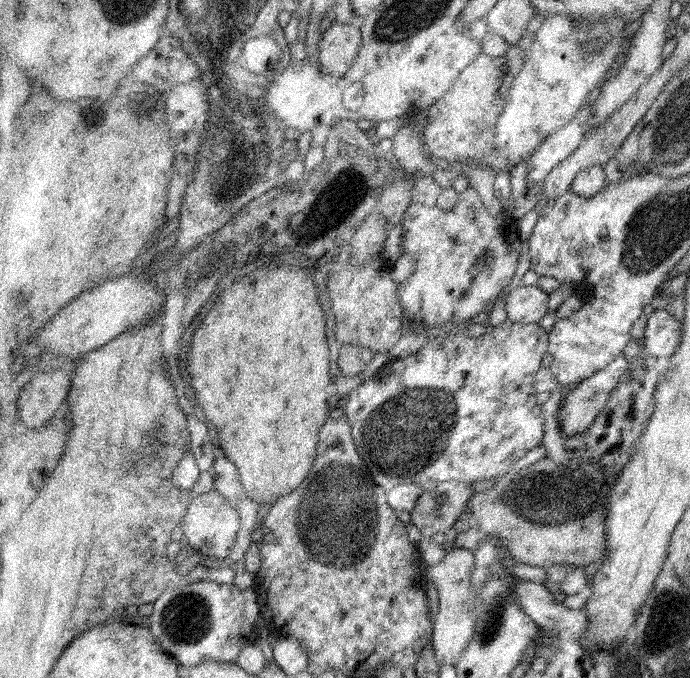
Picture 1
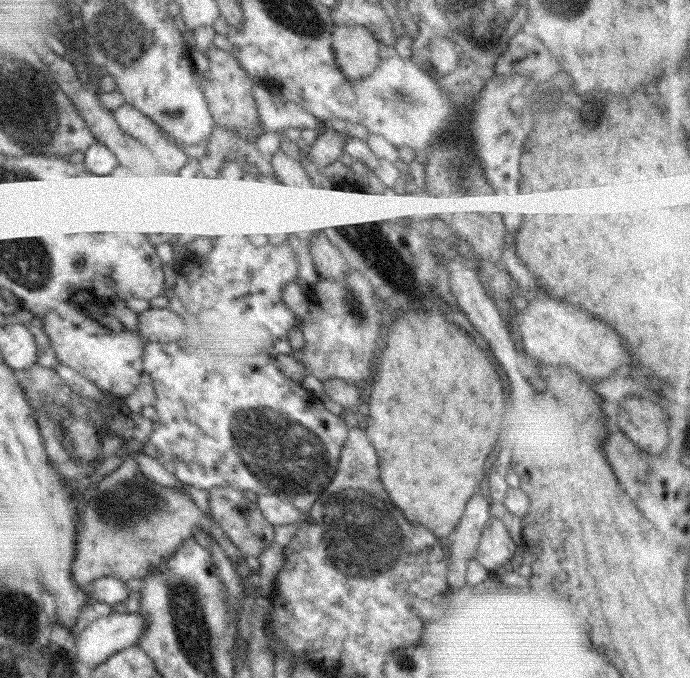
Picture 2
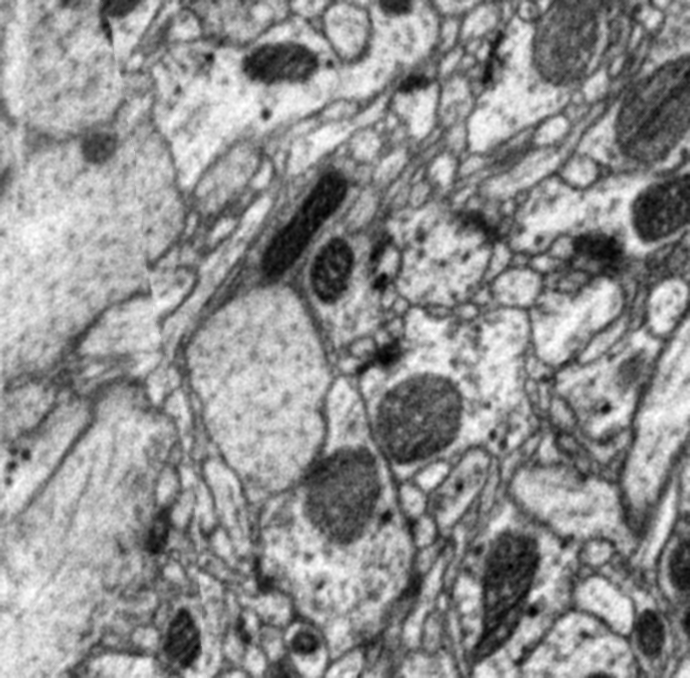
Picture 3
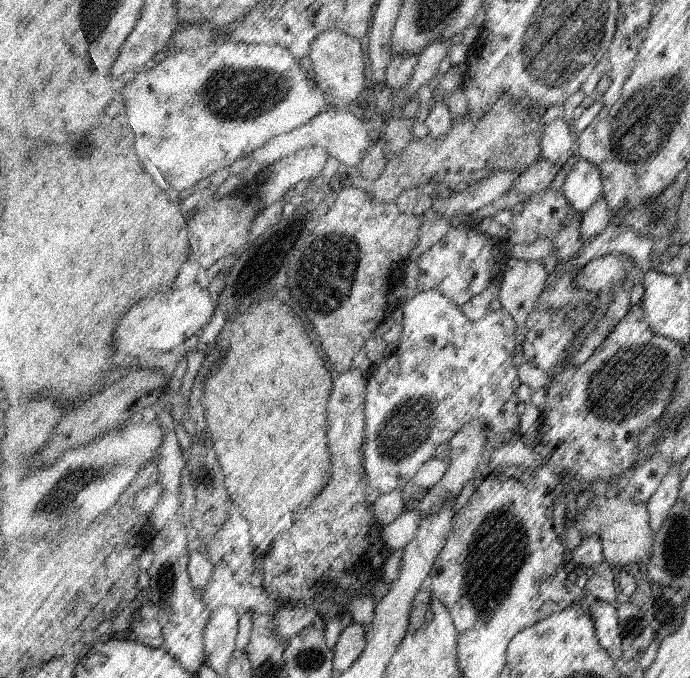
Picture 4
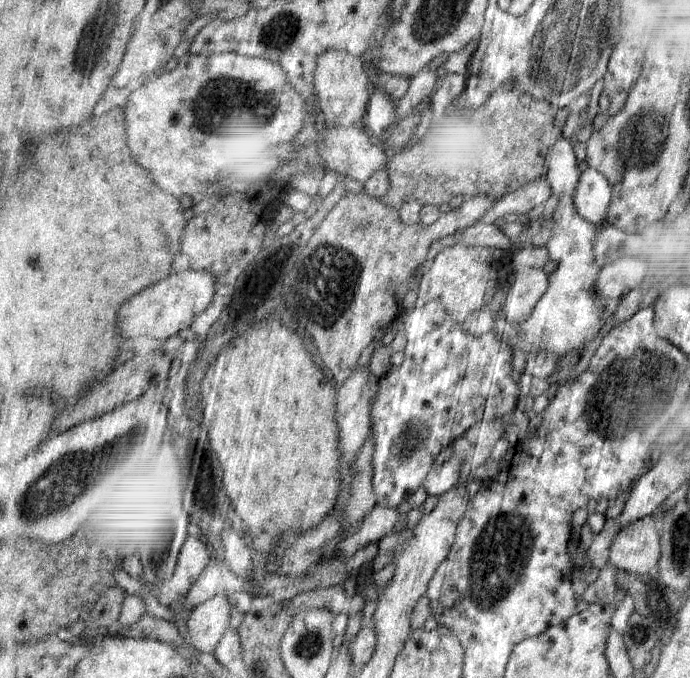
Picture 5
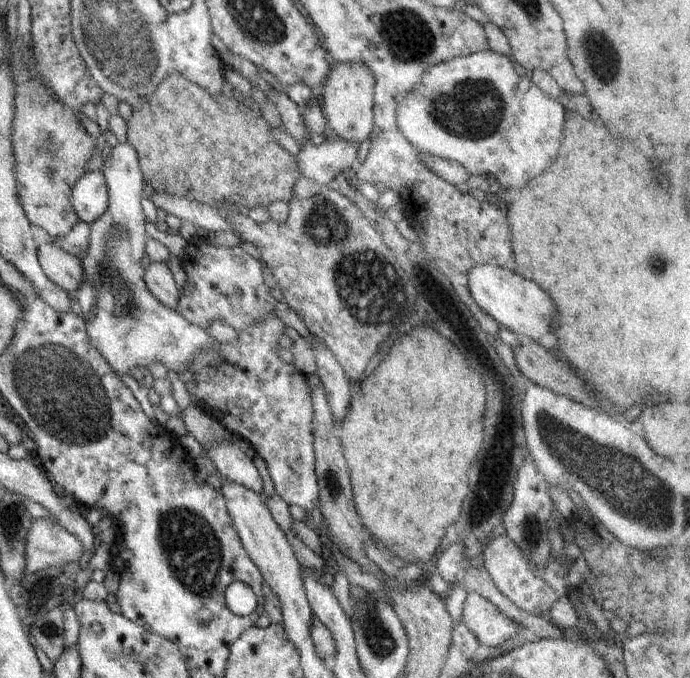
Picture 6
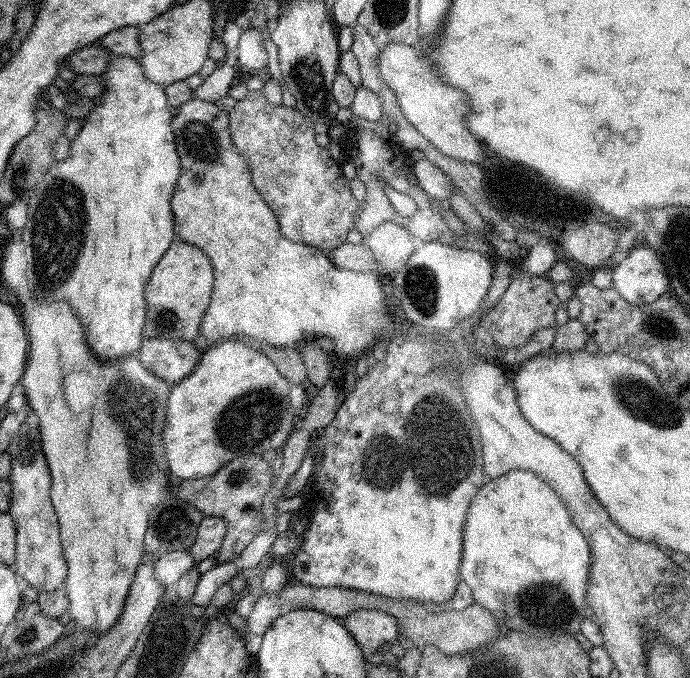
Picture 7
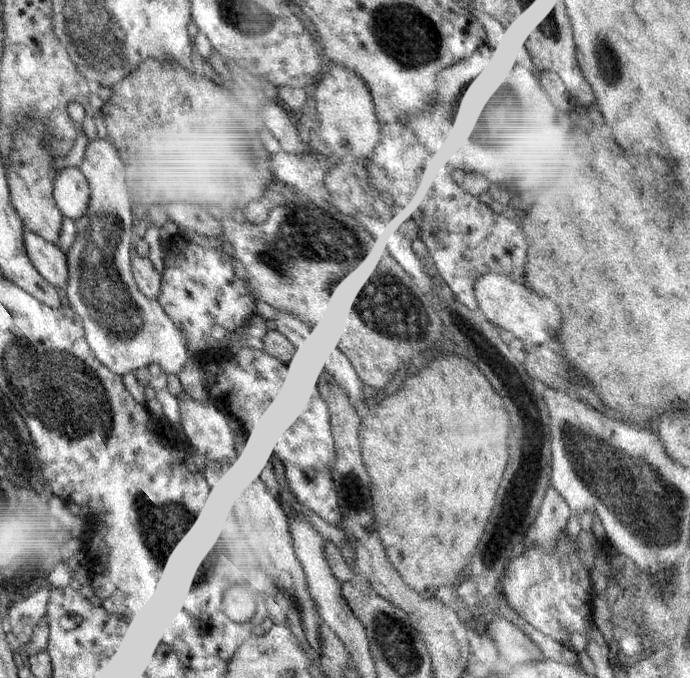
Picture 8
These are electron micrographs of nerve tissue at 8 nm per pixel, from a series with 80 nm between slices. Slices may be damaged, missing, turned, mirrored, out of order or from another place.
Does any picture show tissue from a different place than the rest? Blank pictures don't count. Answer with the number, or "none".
7

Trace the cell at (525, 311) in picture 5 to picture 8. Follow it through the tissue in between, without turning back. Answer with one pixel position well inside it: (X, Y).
(145, 277)

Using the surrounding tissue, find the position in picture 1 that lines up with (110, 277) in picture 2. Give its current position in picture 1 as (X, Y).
(573, 254)

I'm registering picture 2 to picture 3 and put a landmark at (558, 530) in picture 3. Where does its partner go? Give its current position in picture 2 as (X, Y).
(138, 563)

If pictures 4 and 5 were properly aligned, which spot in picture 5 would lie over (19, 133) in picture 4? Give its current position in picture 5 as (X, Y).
(15, 122)

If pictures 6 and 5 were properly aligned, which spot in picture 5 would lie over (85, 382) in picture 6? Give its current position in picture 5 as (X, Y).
(604, 382)

